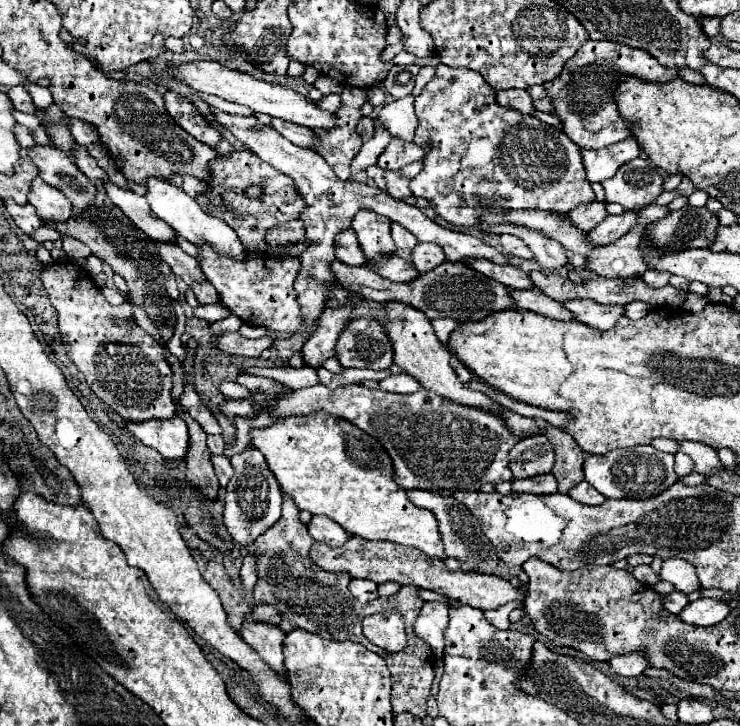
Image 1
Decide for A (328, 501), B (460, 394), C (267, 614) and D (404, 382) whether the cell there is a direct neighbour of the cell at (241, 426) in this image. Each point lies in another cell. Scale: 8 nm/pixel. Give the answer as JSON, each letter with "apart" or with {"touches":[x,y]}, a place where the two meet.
{"A":{"touches":[344,419]},"B":{"touches":[474,407]},"C":"apart","D":{"touches":[399,392]}}

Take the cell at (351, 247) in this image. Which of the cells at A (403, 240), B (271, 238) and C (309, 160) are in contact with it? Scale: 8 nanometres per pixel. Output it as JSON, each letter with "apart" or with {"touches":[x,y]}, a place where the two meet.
{"A":"apart","B":"apart","C":{"touches":[334,238]}}

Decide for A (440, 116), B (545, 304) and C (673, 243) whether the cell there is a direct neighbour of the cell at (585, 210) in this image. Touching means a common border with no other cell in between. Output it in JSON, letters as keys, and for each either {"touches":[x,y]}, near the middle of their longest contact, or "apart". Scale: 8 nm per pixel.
{"A":{"touches":[578,205]},"B":"apart","C":"apart"}

